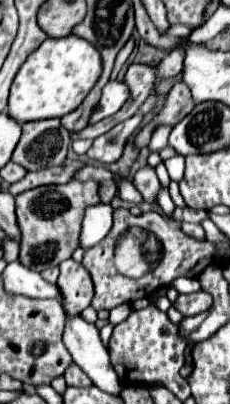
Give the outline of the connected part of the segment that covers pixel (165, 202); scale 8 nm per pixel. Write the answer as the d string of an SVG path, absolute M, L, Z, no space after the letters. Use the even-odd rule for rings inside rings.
M161 186L159 194L157 194L157 204L163 208L163 212L165 212L167 216L171 216L171 212L175 210L175 204L173 204L173 200L171 200L171 196L169 196L169 188L163 188L163 186Z

